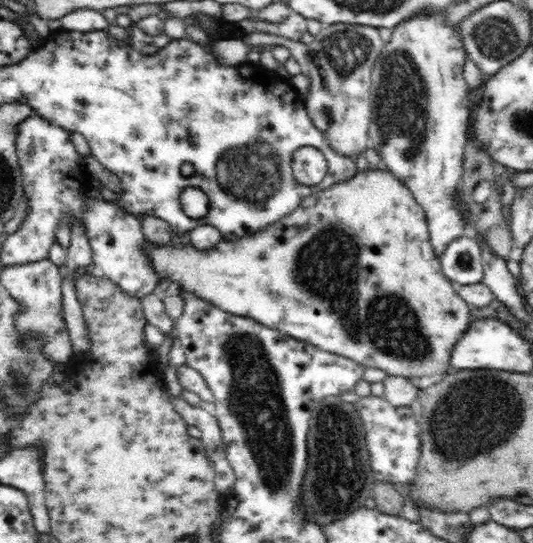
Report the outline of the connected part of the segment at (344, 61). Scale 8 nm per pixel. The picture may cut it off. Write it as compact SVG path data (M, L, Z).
M356 24L325 25L319 34L313 36L310 45L261 32L245 35L242 41L252 48L246 56L246 62L251 65L259 63L262 52L268 48L288 48L300 64L302 74L310 80L304 102L312 123L326 133L329 145L341 156L356 159L357 155L365 154L369 147L367 130L372 116L371 73L376 58L385 48L378 29Z

